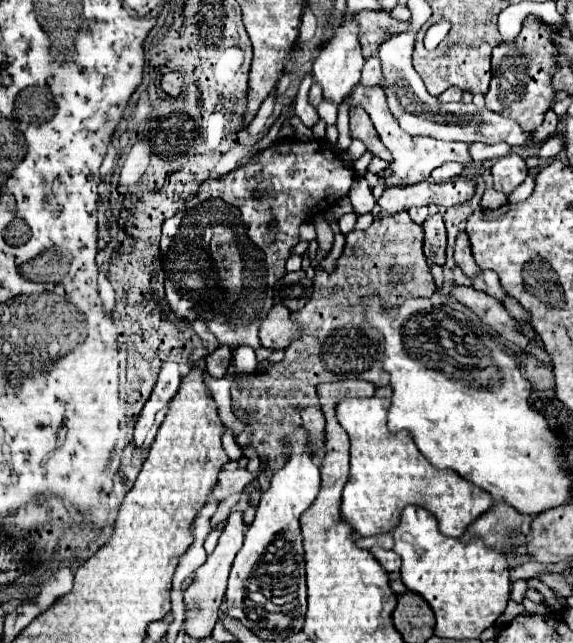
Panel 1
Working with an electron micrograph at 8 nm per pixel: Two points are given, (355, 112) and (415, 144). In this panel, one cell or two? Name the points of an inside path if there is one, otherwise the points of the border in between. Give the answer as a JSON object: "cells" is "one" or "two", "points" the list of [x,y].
{"cells":"two","points":[[351,108],[355,106],[362,107],[368,113],[380,141],[392,154],[393,161],[389,164]]}

